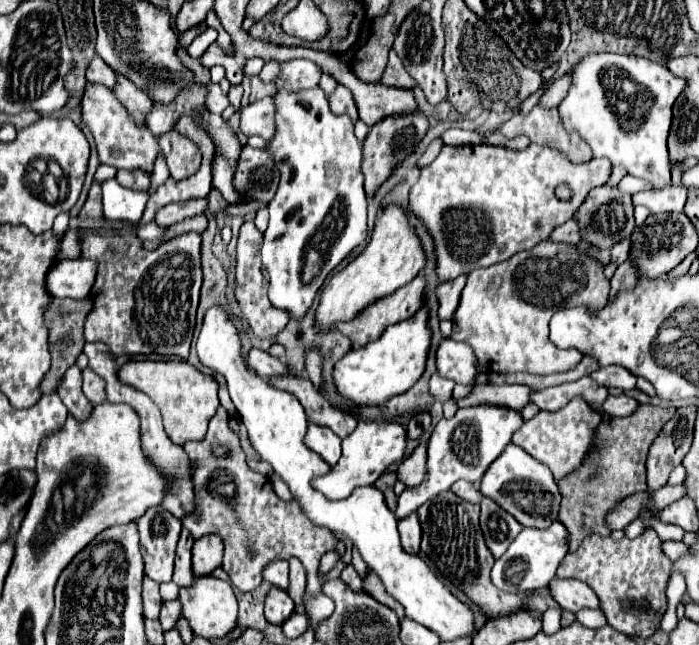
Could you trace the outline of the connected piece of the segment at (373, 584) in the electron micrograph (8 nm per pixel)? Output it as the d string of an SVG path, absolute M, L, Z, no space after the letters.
M369 573L369 577L367 577L365 583L363 583L363 589L365 589L367 593L375 595L375 599L379 599L379 603L385 603L387 607L395 609L395 613L397 613L401 619L405 617L405 609L403 609L403 605L401 605L397 599L393 599L393 597L385 591L383 583L379 581L379 577L377 577L375 573Z

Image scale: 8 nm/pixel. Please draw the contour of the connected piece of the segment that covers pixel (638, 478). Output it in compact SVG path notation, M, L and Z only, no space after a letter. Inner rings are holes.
M639 405L639 409L633 415L603 421L599 425L597 441L591 453L587 455L587 461L583 461L577 471L569 473L557 483L563 497L559 519L563 519L571 535L569 551L575 551L587 535L609 537L611 529L605 523L605 515L609 507L613 507L619 499L627 495L647 491L647 483L645 483L647 447L651 445L651 439L655 439L659 427L663 427L663 423L667 423L667 419L671 419L673 413L675 413L673 407Z

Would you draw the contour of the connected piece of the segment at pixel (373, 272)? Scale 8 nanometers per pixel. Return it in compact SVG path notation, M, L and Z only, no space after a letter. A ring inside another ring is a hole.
M397 205L385 207L375 221L375 229L365 251L357 255L355 261L351 261L343 271L333 275L329 283L323 287L319 307L315 311L315 329L319 333L325 333L337 329L339 323L353 321L363 309L383 299L385 295L395 293L399 287L415 279L415 275L423 269L423 265L425 265L425 255L421 243L407 225L403 209L399 209Z

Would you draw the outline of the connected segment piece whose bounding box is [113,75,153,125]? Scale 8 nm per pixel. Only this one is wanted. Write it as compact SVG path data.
M117 75L117 89L113 93L125 105L125 109L133 115L133 119L139 125L145 125L145 117L147 113L151 113L153 101L143 91L139 91L139 87L135 87L129 79L123 81L121 75Z

